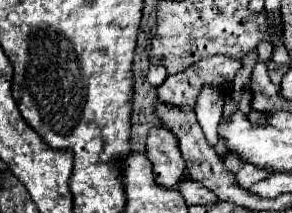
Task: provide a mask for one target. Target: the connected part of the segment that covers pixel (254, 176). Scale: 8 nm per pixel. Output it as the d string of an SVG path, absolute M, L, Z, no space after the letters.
M243 164L243 168L235 174L237 176L237 182L239 186L243 188L251 188L253 184L257 184L259 180L263 178L269 178L273 172L269 168L261 168L261 166L255 166L255 164Z

